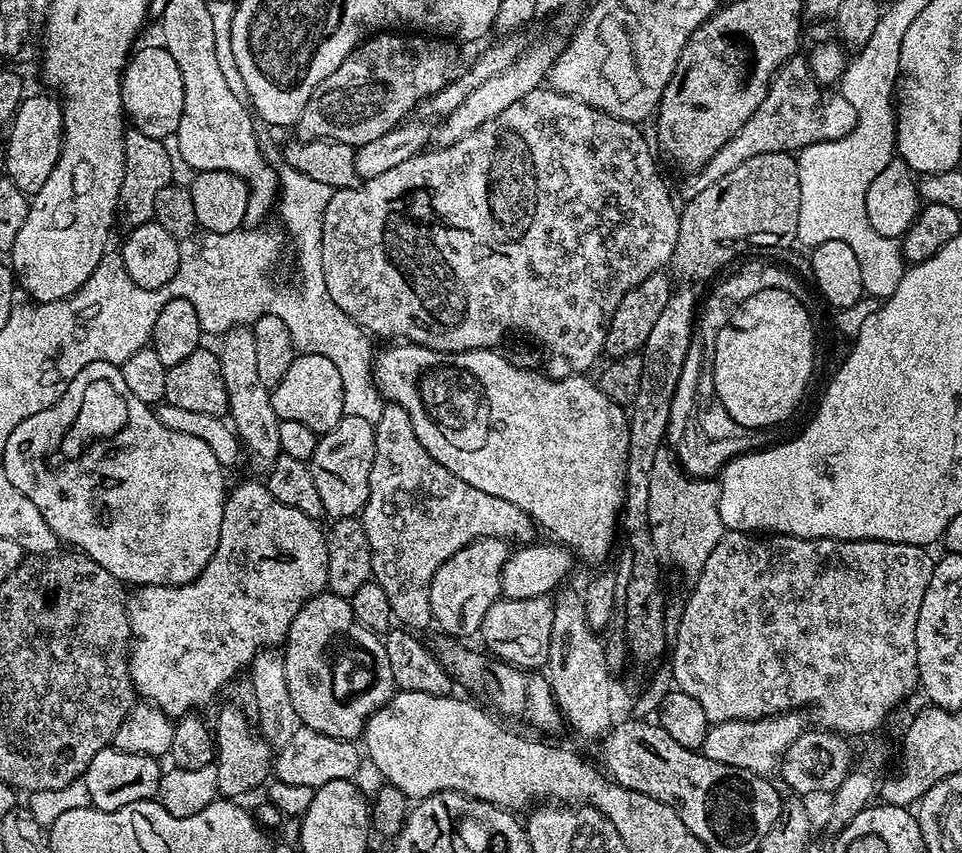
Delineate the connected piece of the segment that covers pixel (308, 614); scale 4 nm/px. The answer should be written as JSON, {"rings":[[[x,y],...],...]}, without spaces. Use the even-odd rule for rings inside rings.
{"rings":[[[321,592],[298,610],[288,638],[282,645],[282,655],[286,666],[286,686],[290,686],[290,702],[294,702],[301,725],[318,734],[355,741],[363,733],[368,719],[394,694],[390,658],[386,658],[383,639],[357,624],[351,603],[333,592]]]}

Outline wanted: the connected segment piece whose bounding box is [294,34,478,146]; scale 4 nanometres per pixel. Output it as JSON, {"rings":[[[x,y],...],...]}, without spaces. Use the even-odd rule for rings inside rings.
{"rings":[[[373,34],[346,57],[330,78],[317,86],[314,94],[310,94],[310,102],[306,102],[302,114],[296,119],[295,135],[301,140],[331,140],[353,146],[374,142],[374,138],[382,138],[382,134],[397,127],[407,117],[404,115],[411,113],[421,100],[454,82],[454,78],[464,73],[477,55],[475,41],[433,38],[428,34]]]}

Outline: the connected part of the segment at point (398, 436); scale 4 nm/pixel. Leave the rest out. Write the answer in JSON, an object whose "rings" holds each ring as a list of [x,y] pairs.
{"rings":[[[385,403],[381,417],[374,423],[374,466],[370,466],[370,494],[362,513],[362,523],[372,551],[372,575],[386,590],[395,623],[408,630],[420,630],[433,623],[430,586],[437,570],[458,550],[482,538],[498,538],[509,542],[533,539],[534,521],[506,498],[494,498],[482,490],[474,490],[470,482],[462,482],[446,466],[442,466],[418,442],[410,414],[400,404]]]}

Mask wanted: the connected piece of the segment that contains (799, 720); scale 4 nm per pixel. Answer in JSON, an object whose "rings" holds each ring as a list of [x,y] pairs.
{"rings":[[[799,711],[782,712],[779,716],[763,716],[760,720],[727,720],[721,724],[713,723],[706,734],[702,749],[706,758],[722,762],[726,766],[745,768],[751,772],[772,774],[777,771],[778,761],[806,725]]]}

